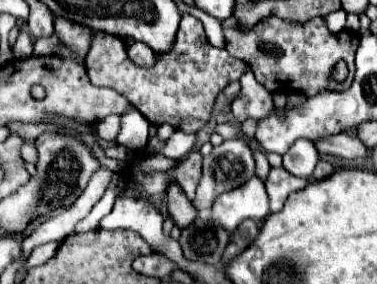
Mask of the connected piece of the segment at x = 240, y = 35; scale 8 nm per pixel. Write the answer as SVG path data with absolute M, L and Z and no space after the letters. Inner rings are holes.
M267 17L257 23L253 29L223 29L227 51L231 57L247 61L255 73L255 79L271 93L301 91L307 97L313 97L321 91L345 91L351 87L355 75L355 51L359 47L359 35L343 29L341 33L331 33L323 17L315 17L305 25L289 25L279 17ZM345 59L349 65L349 77L343 83L333 83L331 69L333 65Z

